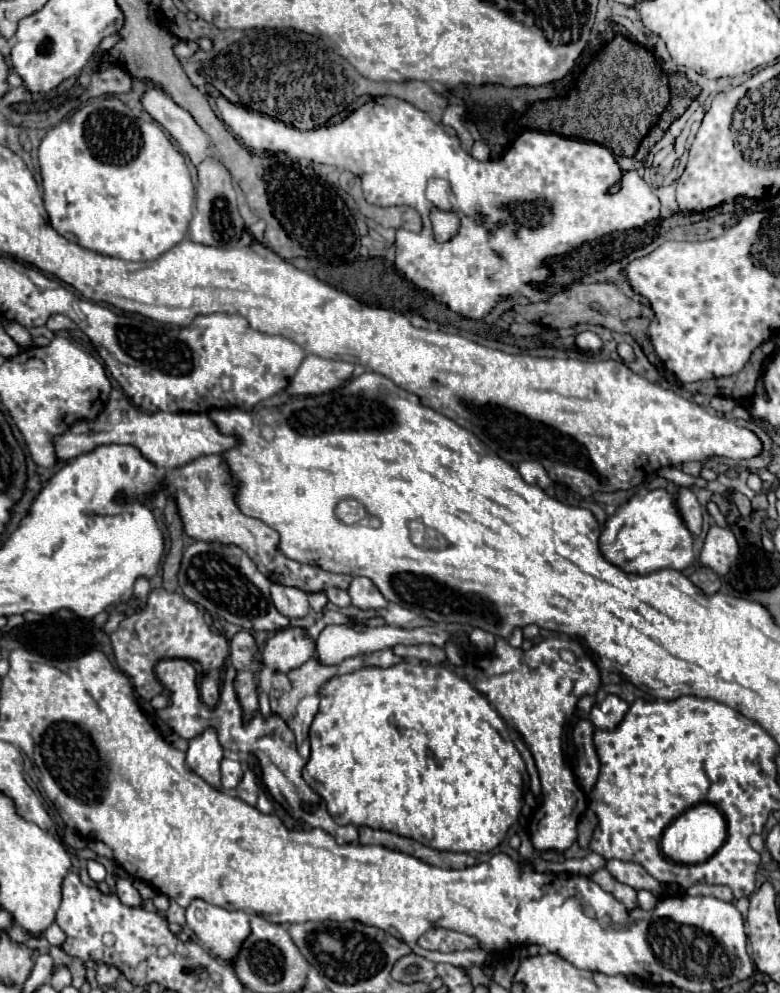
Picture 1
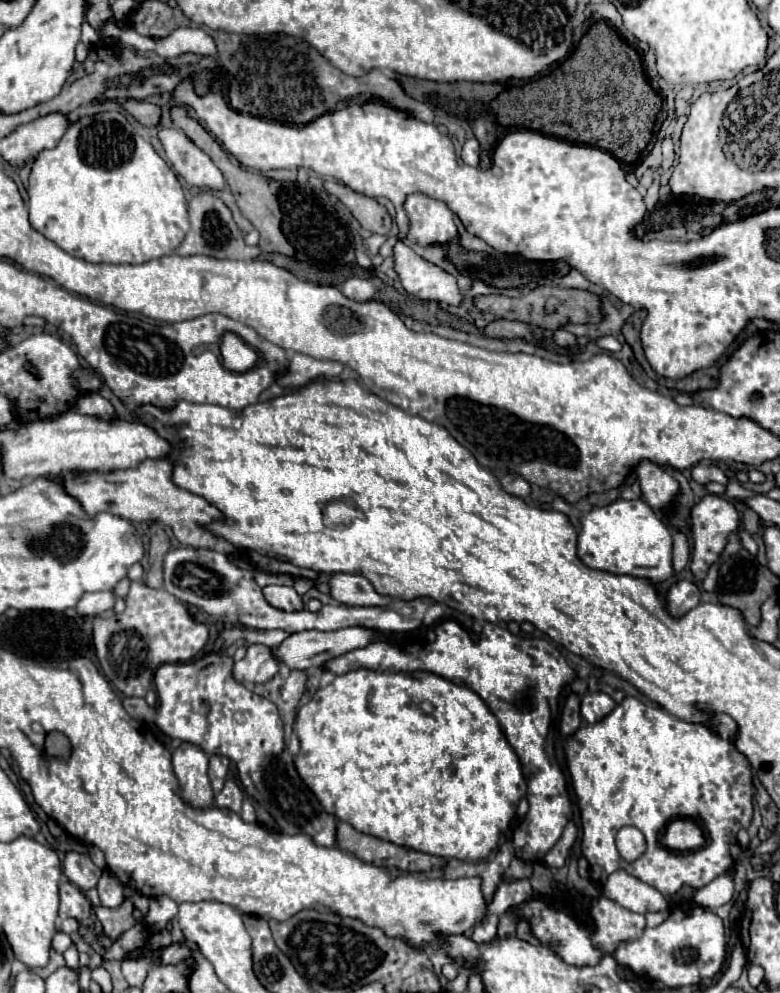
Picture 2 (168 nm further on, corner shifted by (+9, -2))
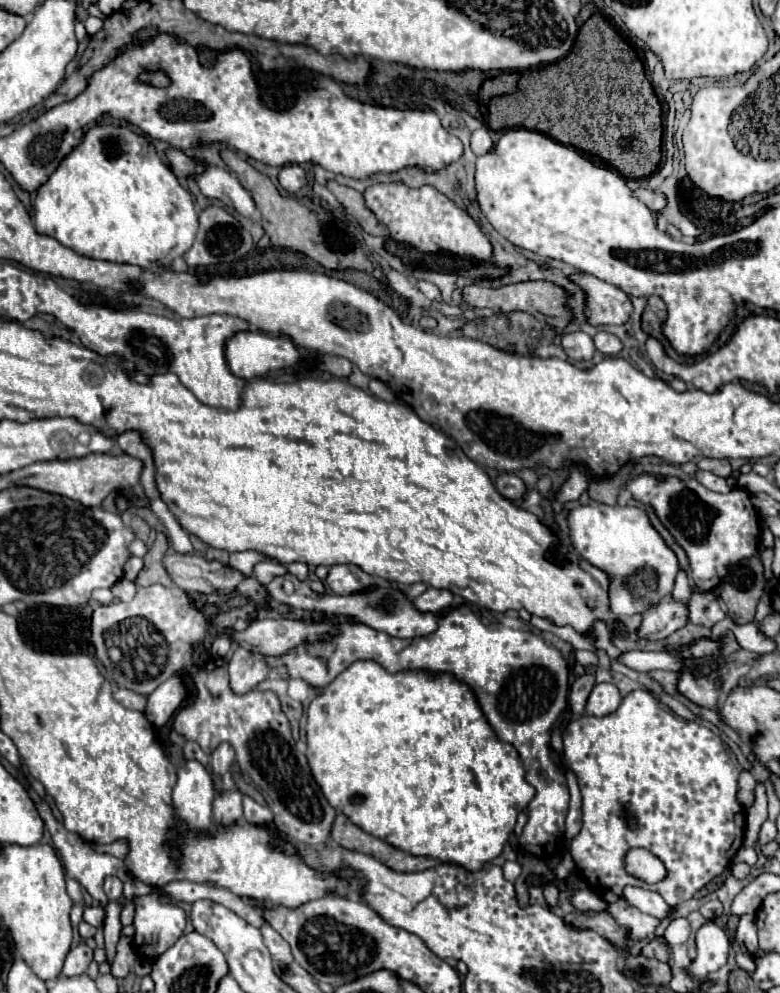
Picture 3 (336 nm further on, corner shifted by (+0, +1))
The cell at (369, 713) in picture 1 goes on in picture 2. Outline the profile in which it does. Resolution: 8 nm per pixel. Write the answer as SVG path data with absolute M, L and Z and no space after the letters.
M366 668L350 670L342 676L336 676L326 688L314 692L312 700L298 710L296 718L296 734L300 738L300 754L294 758L298 774L302 776L304 784L316 794L320 804L326 812L334 814L336 818L352 824L358 832L376 836L380 840L406 846L424 854L434 854L440 858L458 858L458 860L484 860L492 854L498 846L500 834L510 826L510 820L516 812L520 798L526 796L526 780L522 776L520 762L516 762L516 754L510 748L508 740L504 738L498 720L486 708L482 698L472 692L470 688L458 686L438 674L432 672L396 672L396 674L382 674Z

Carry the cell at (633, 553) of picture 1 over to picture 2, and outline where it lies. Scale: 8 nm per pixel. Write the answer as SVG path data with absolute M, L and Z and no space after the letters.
M616 500L580 518L578 558L596 570L646 578L652 584L668 580L672 570L672 534L644 500Z

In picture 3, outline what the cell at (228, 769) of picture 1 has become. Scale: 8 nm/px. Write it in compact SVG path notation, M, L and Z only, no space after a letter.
M221 743L211 755L211 771L213 771L213 775L227 773L233 761L235 761L235 751L231 749L231 745Z

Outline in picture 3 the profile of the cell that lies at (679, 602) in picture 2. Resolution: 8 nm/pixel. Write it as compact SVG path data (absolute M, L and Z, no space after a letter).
M665 597L657 607L649 609L643 615L643 623L639 627L641 637L649 641L661 641L669 637L673 631L685 627L689 623L689 607L687 603L679 603L671 597Z

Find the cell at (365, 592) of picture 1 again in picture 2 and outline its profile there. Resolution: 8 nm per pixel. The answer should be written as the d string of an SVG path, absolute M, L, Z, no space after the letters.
M344 572L332 574L330 596L346 606L382 606L392 602L390 596L378 594L364 576L344 574Z

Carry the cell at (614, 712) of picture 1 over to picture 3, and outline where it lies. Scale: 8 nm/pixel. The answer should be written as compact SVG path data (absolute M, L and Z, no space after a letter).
M599 683L593 687L587 701L589 703L585 707L585 713L595 715L595 717L603 717L607 713L613 713L621 705L621 695L613 683Z

